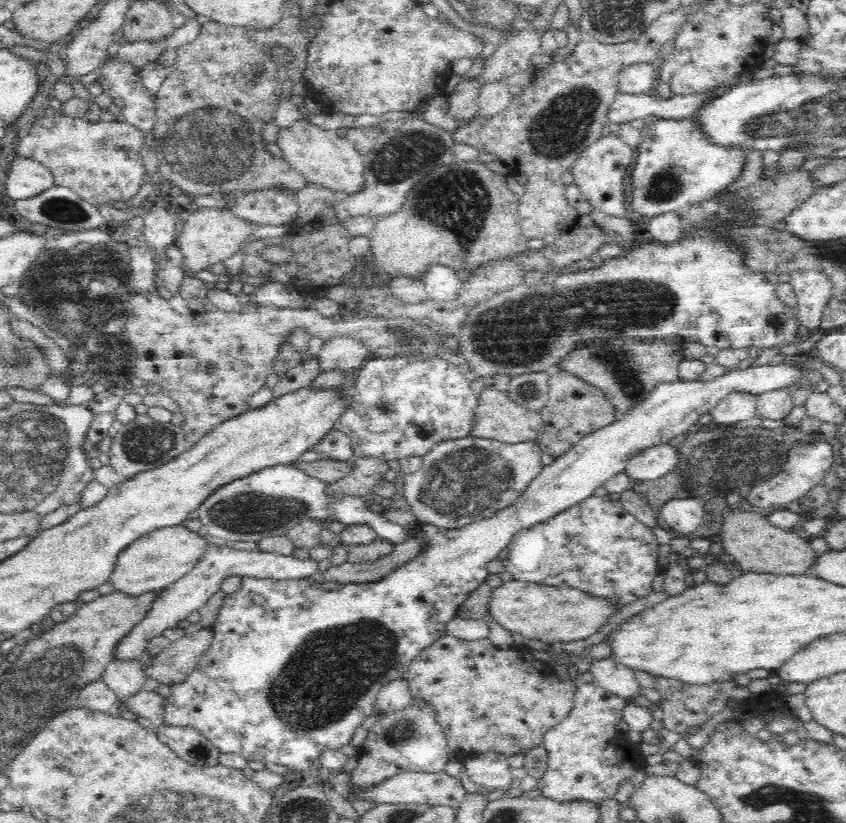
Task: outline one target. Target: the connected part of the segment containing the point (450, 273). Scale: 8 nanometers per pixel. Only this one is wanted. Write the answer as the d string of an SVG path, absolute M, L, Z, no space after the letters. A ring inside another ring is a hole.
M434 263L426 269L422 280L430 299L448 301L458 296L463 282L453 268Z

